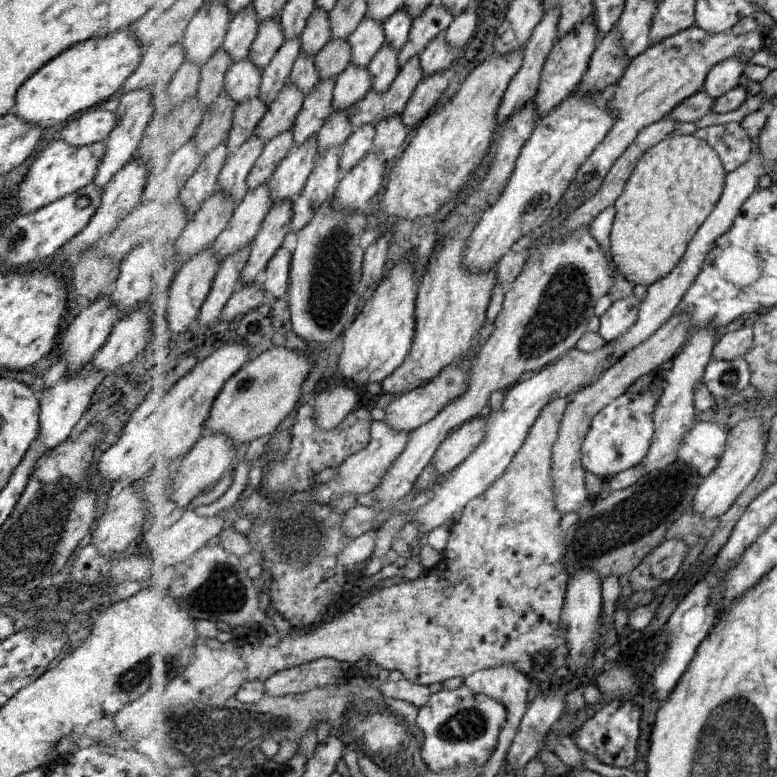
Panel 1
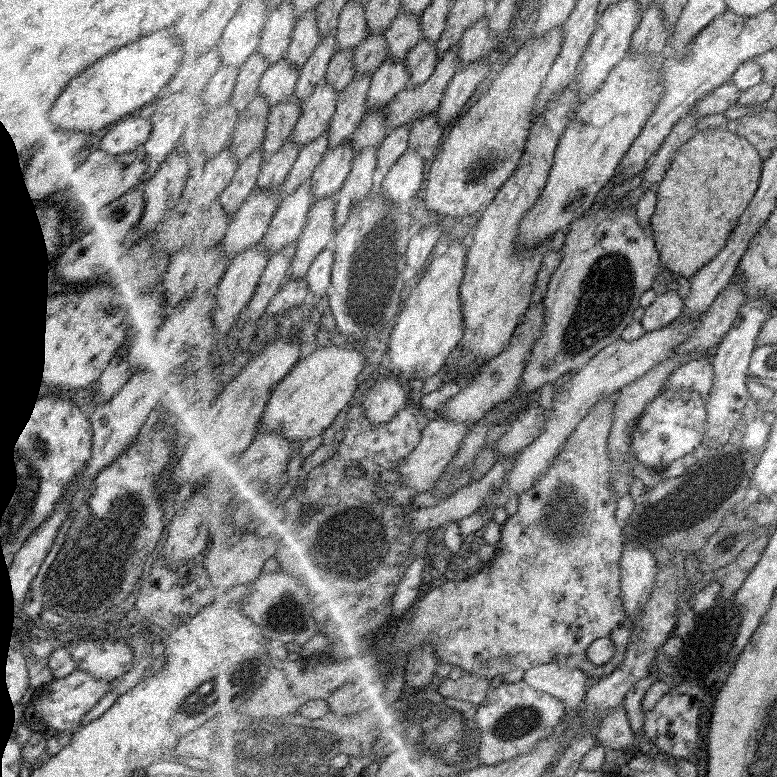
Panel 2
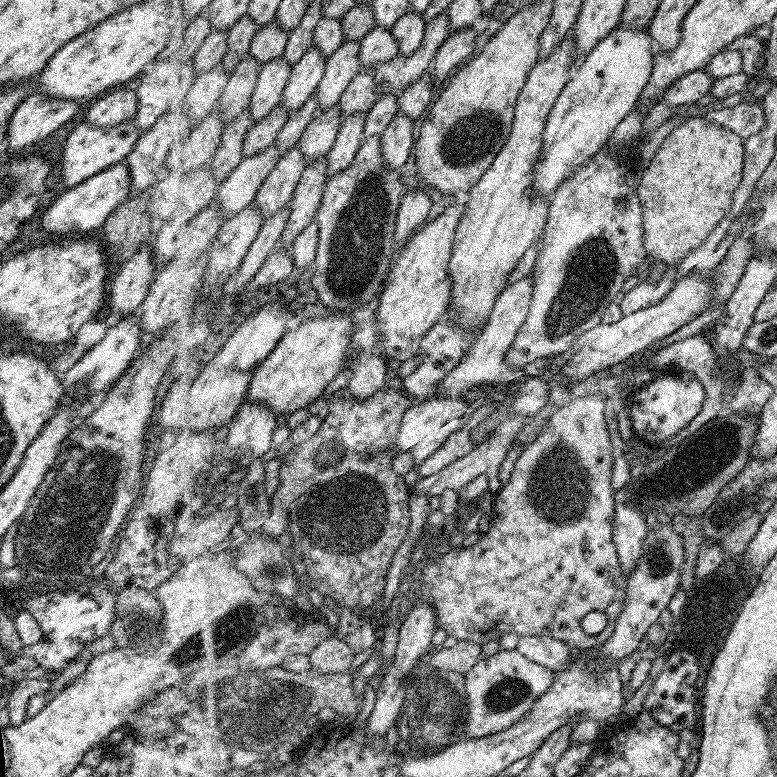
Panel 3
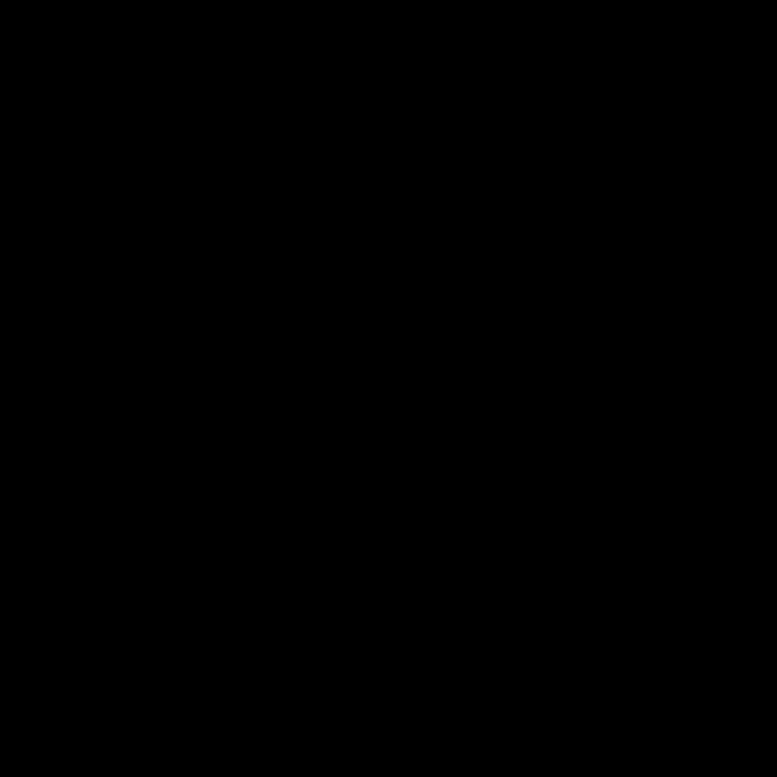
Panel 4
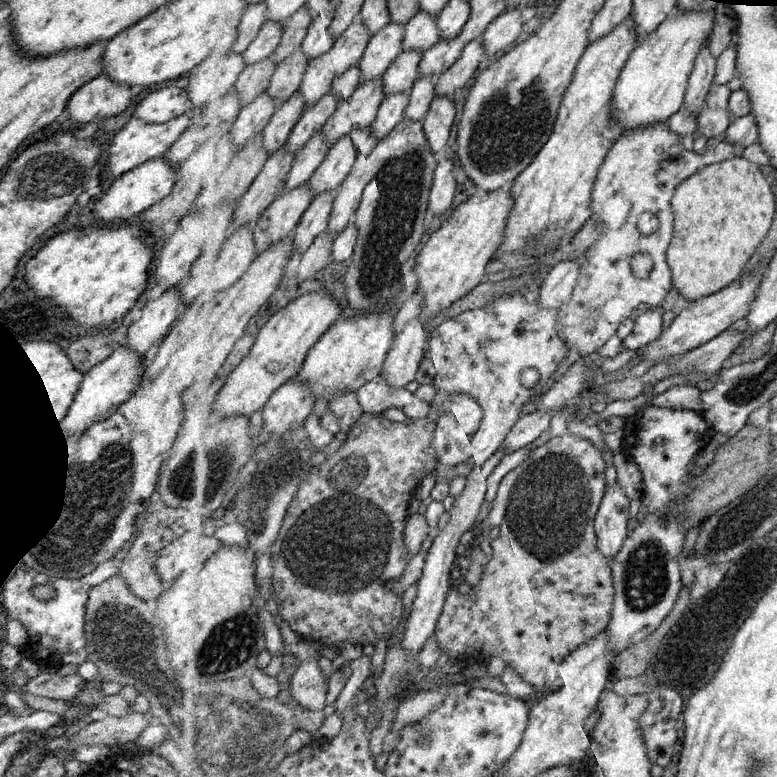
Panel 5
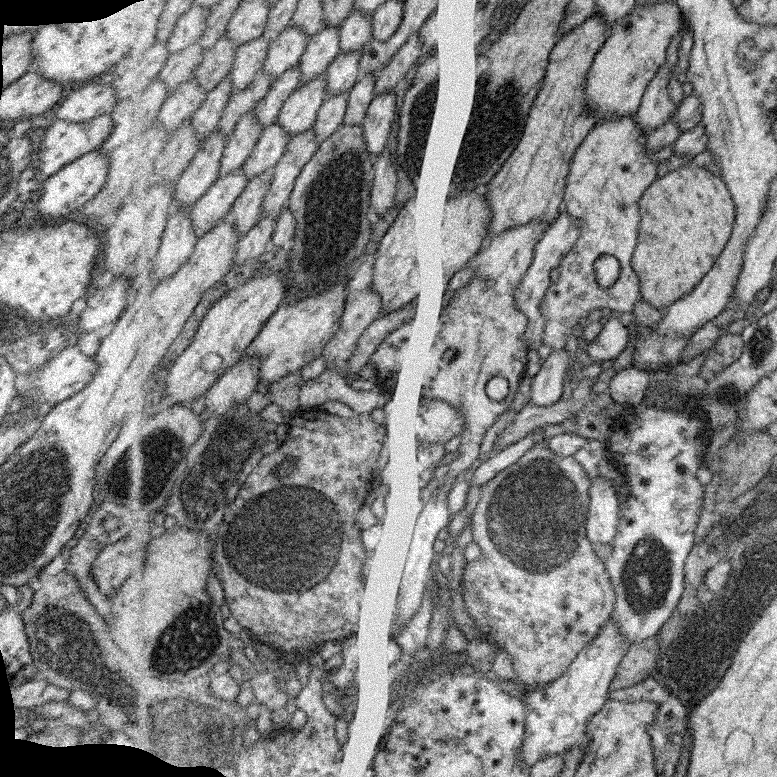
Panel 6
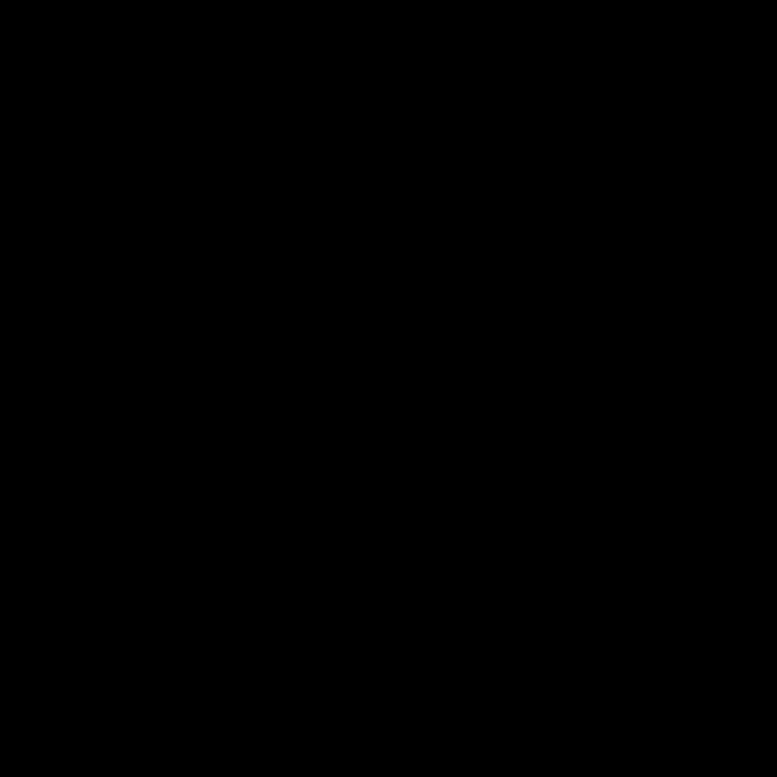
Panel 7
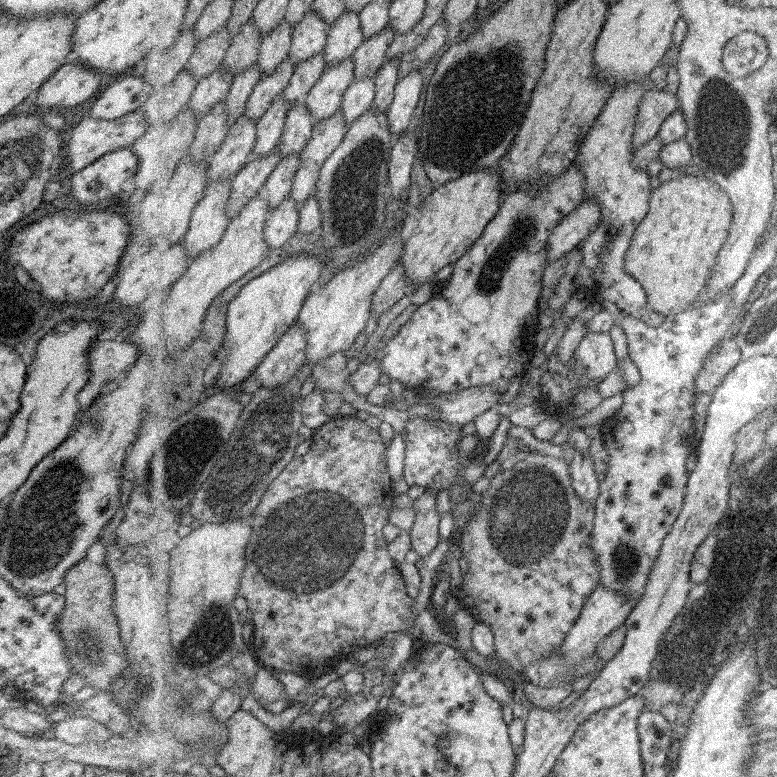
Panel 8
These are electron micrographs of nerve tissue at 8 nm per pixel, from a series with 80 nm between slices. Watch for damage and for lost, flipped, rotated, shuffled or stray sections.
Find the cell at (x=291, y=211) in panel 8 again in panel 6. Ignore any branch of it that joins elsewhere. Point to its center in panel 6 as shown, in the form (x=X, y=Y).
(x=256, y=242)

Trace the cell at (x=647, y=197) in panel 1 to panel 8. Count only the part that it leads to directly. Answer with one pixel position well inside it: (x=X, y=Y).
(x=676, y=247)

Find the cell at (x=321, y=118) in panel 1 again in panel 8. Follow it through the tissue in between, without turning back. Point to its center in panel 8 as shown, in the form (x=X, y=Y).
(x=345, y=37)

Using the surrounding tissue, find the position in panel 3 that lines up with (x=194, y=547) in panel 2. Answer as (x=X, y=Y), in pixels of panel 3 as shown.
(x=165, y=511)

